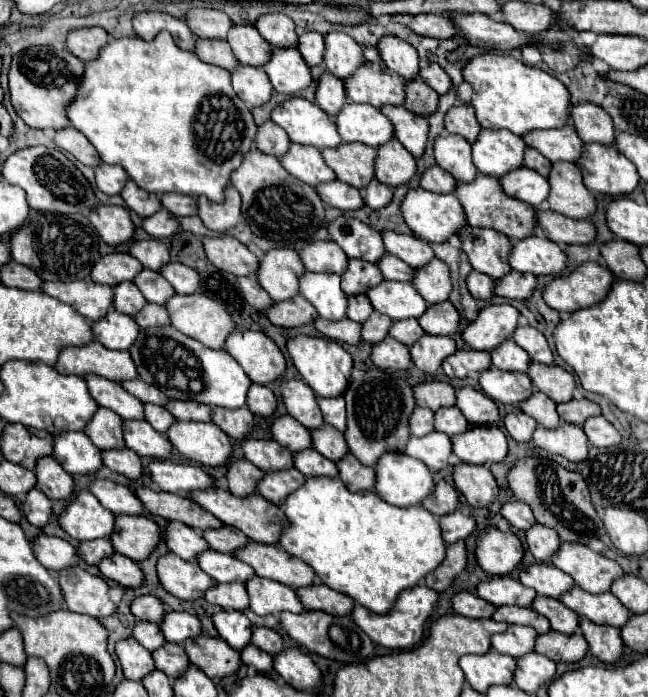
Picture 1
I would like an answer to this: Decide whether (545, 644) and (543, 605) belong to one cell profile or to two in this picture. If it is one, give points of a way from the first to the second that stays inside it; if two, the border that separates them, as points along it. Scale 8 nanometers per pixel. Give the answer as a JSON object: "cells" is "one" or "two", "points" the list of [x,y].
{"cells":"two","points":[[551,628],[554,629],[554,631],[559,631],[560,633],[563,633],[564,635],[572,635],[572,633],[577,632],[577,628],[579,628]]}

